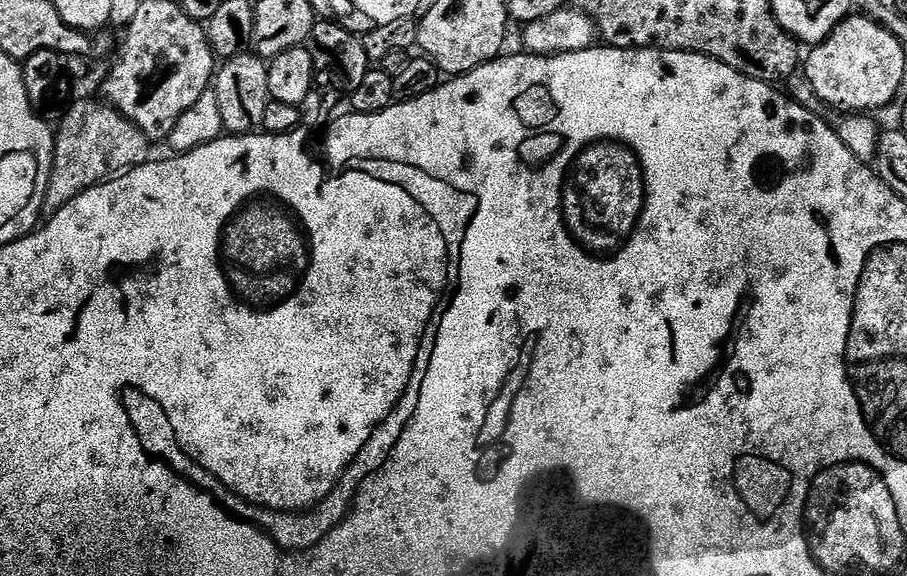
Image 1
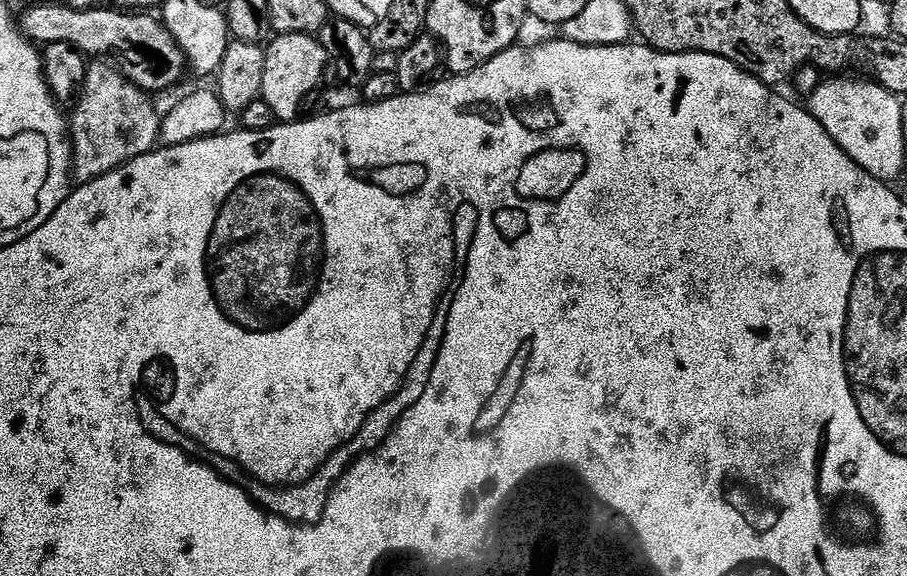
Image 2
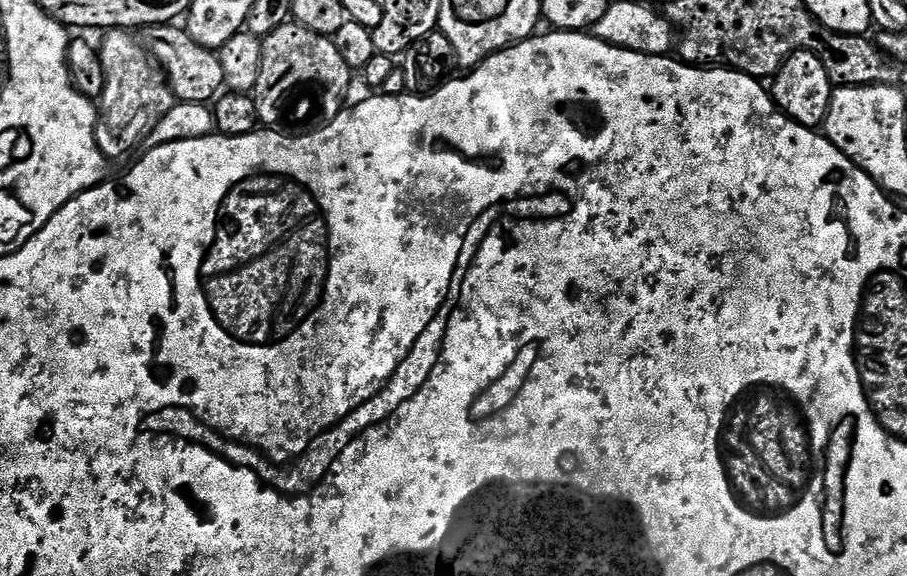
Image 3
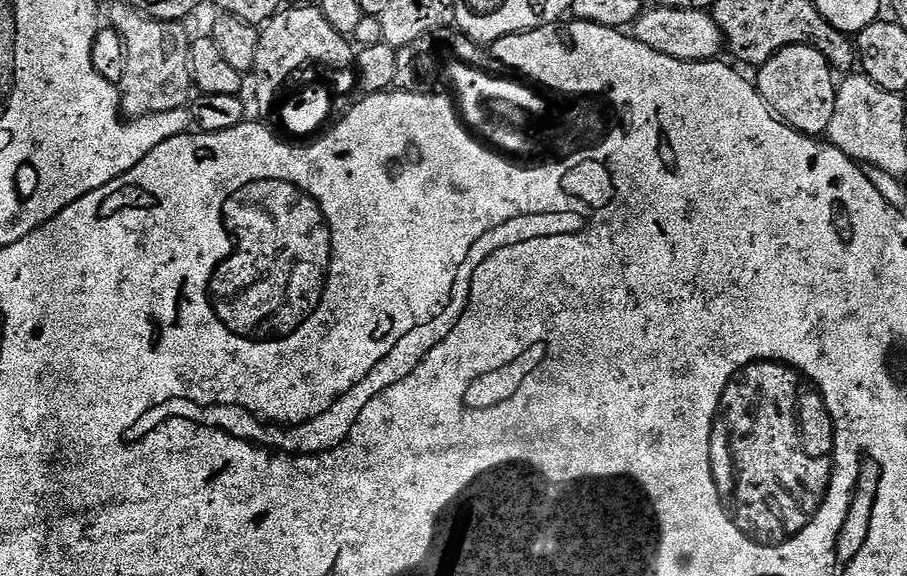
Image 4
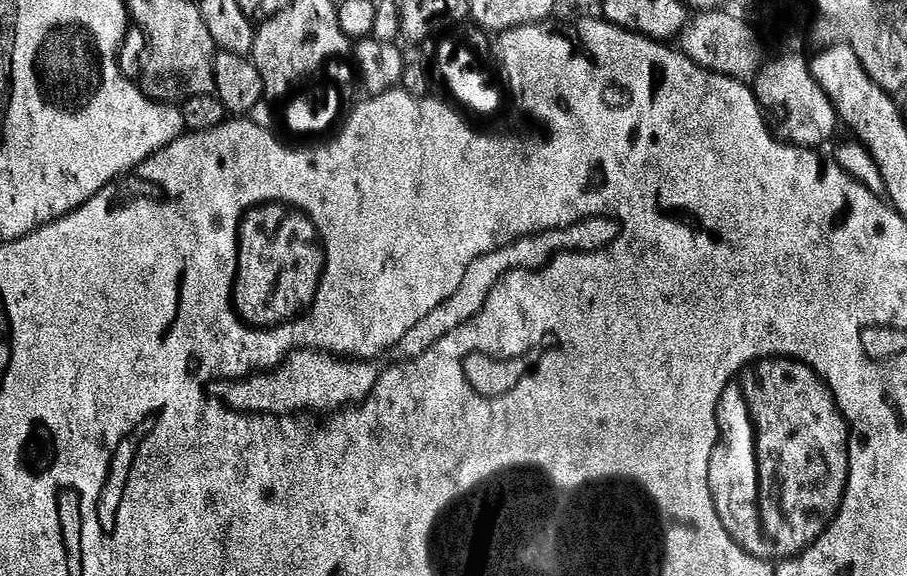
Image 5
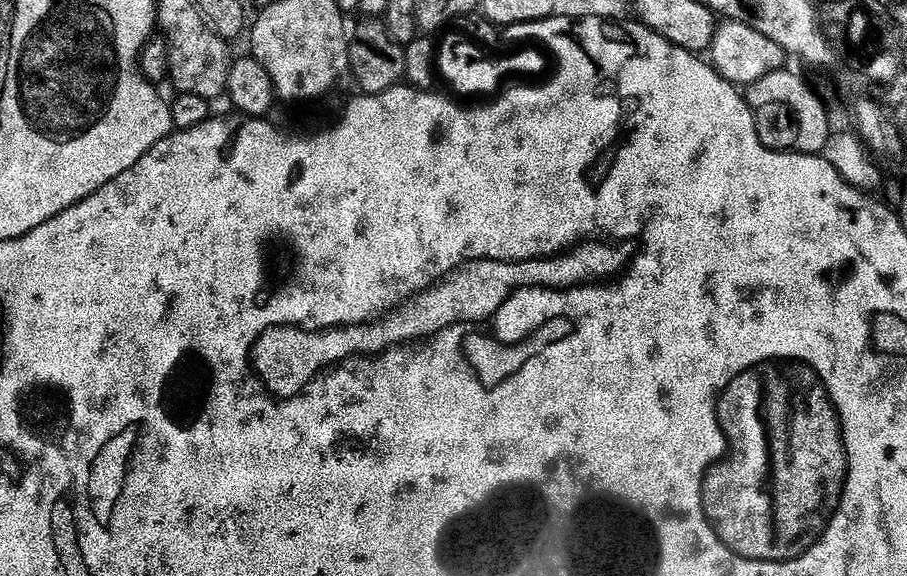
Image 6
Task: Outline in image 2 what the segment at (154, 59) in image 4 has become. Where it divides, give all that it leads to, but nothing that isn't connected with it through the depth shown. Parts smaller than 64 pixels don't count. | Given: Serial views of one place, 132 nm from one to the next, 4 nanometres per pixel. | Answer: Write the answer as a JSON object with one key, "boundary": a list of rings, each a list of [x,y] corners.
{"boundary":[[[108,62],[89,63],[80,100],[70,112],[70,139],[72,141],[72,174],[80,184],[102,178],[123,164],[129,164],[157,147],[160,138],[161,113],[151,104],[149,93],[132,84],[120,69]]]}

